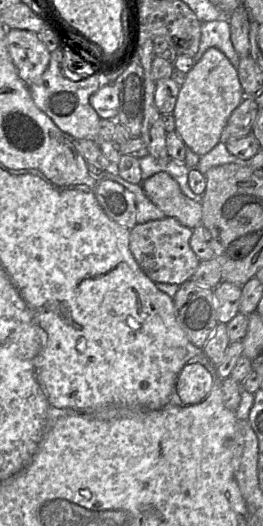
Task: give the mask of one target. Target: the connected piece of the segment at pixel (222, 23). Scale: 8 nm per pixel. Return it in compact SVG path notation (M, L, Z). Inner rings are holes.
M213 20L201 24L201 39L198 52L194 55L194 65L211 47L222 51L232 65L238 68L240 56L235 51L231 41L230 24L226 20Z

